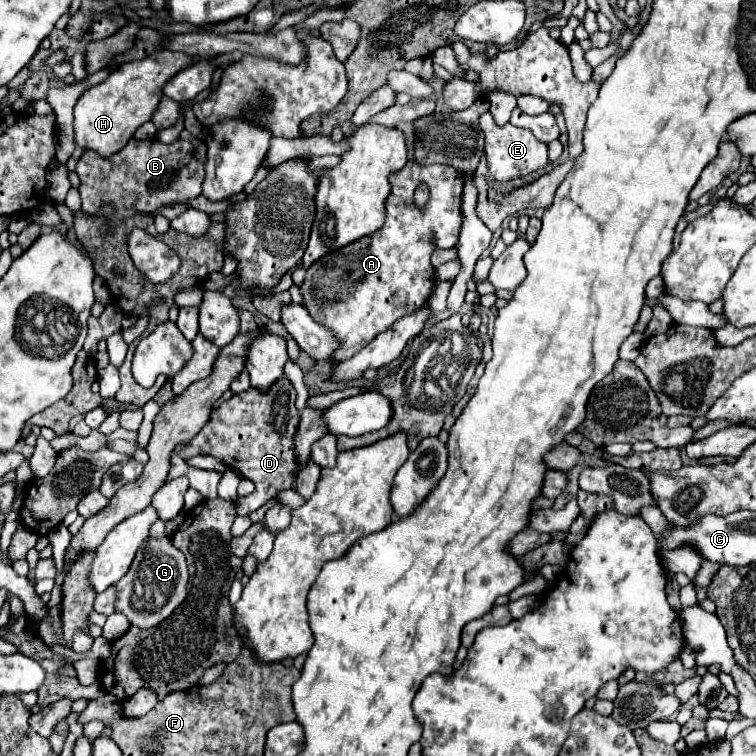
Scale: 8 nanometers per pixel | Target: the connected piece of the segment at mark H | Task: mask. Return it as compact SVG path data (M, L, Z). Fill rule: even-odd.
M158 50L144 60L126 62L110 76L86 90L74 108L74 144L82 150L94 150L98 156L112 156L134 136L134 132L152 118L162 94L162 86L180 70L190 66L190 56L182 52Z

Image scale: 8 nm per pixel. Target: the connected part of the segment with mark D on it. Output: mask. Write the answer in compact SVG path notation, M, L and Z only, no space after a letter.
M280 378L268 394L258 390L246 390L242 394L234 394L230 400L224 400L218 408L212 410L210 420L198 432L194 442L178 445L180 458L192 458L198 454L209 454L224 462L228 468L242 472L242 478L248 478L256 484L256 494L238 498L236 510L240 516L248 516L250 512L264 506L274 494L280 490L288 490L296 486L298 458L294 450L294 436L298 430L300 414L294 406L296 392L286 378Z

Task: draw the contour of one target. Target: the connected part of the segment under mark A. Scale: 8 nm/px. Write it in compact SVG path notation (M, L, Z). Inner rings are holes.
M408 160L406 166L390 176L392 192L386 200L386 222L380 230L374 234L360 238L336 252L326 254L322 260L314 262L306 270L306 280L300 286L304 296L304 306L308 308L310 316L316 322L322 322L328 326L334 336L342 342L342 348L338 350L336 358L346 360L352 358L358 350L362 350L368 342L372 342L380 332L388 330L398 318L418 310L422 304L428 302L432 290L434 290L434 268L430 264L430 256L436 248L454 248L458 242L458 230L460 230L460 196L464 186L464 174L460 170L454 170L452 166L422 166L414 160ZM426 184L430 198L424 204L424 208L418 208L414 204L414 190Z

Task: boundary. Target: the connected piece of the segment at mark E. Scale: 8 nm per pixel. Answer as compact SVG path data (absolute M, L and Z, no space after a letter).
M484 112L478 120L482 132L484 132L484 144L486 144L486 158L488 158L488 170L490 176L498 182L520 178L526 172L534 172L542 166L548 164L548 154L546 154L546 144L540 142L530 130L526 128L516 128L510 122L504 126L498 126L492 118L490 112Z

